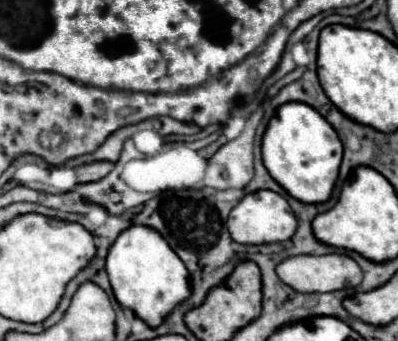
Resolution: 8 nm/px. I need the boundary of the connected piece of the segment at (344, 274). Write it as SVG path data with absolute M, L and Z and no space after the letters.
M327 254L327 256L293 256L277 266L277 276L297 292L337 292L343 288L355 288L361 284L363 274L355 260L349 256Z

